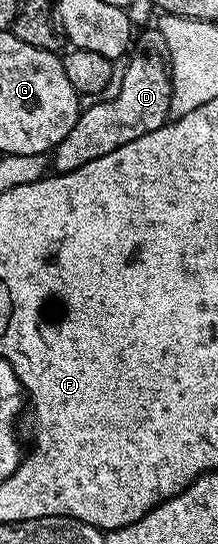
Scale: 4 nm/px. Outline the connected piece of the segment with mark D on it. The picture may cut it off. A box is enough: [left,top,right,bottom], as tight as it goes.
[53,26,171,173]

